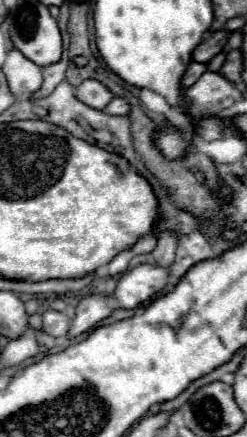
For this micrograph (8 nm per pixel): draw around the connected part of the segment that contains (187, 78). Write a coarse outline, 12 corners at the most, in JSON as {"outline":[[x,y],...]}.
{"outline":[[192,62],[182,78],[182,84],[192,86],[208,64]]}

